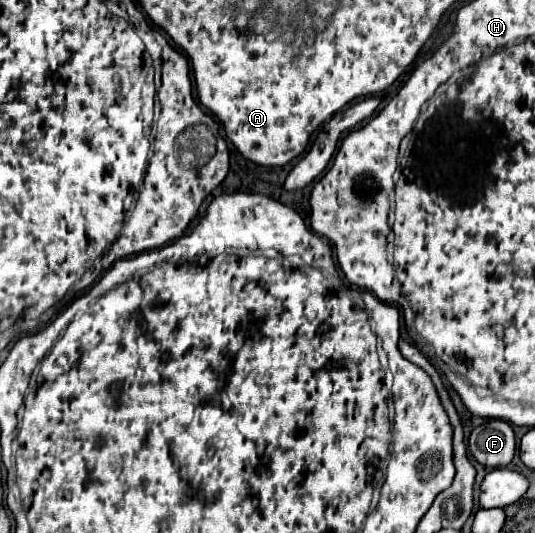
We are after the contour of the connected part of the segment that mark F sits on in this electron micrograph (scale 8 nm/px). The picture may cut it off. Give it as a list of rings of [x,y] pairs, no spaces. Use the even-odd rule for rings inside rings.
[[[489,420],[473,428],[469,436],[473,458],[487,468],[509,466],[515,456],[515,432],[503,420]]]

